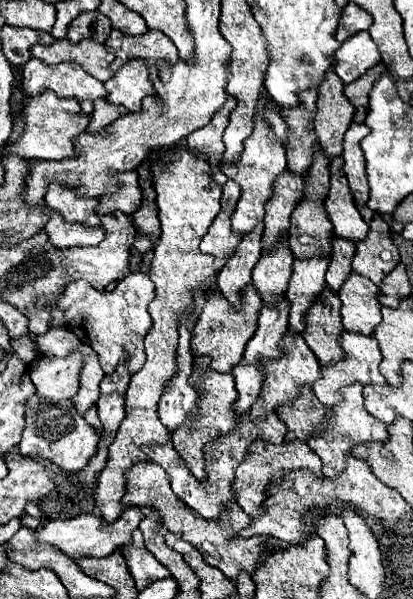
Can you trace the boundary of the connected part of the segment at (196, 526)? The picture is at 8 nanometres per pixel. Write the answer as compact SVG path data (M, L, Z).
M135 462L125 474L127 474L127 490L125 490L125 496L123 496L123 506L127 504L127 506L139 506L139 508L157 510L163 526L169 532L179 534L183 540L193 544L203 554L207 564L219 568L233 582L237 578L237 572L247 570L251 574L257 568L257 564L261 564L263 556L267 554L267 550L261 544L267 538L265 536L255 536L255 538L247 538L245 540L245 538L237 536L237 532L251 522L249 516L243 512L243 508L239 508L239 504L229 502L223 518L205 520L203 516L199 516L191 508L187 508L187 504L183 504L175 496L175 492L169 486L169 476L159 464L155 464L155 462Z

